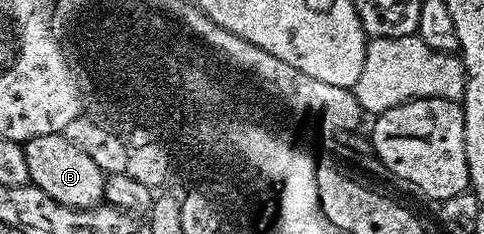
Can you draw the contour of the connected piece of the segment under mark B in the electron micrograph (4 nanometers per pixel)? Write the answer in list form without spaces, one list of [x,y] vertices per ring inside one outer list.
[[[65,134],[32,137],[24,146],[30,183],[40,188],[48,197],[69,207],[97,207],[103,202],[106,175],[96,165],[96,161],[92,161],[92,157],[84,153],[84,149],[72,145]]]

